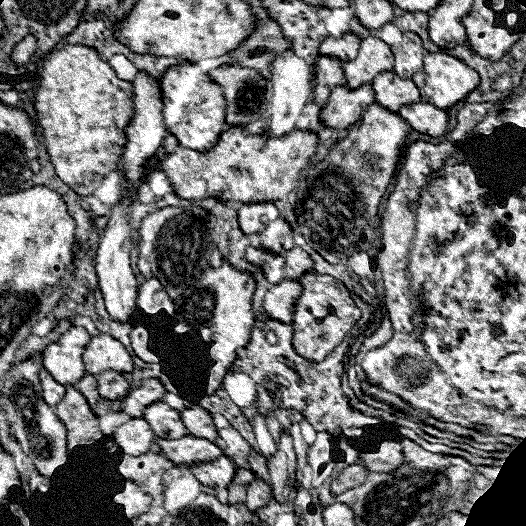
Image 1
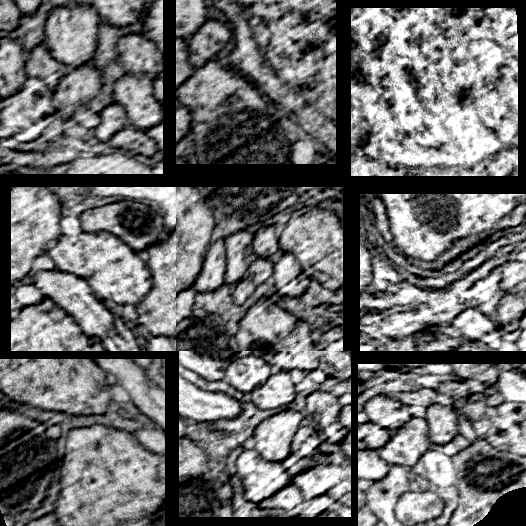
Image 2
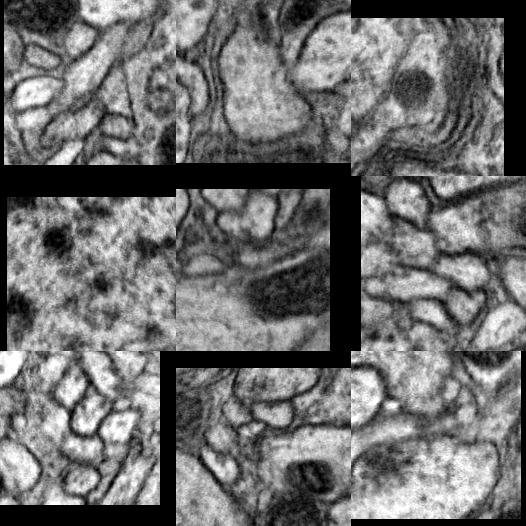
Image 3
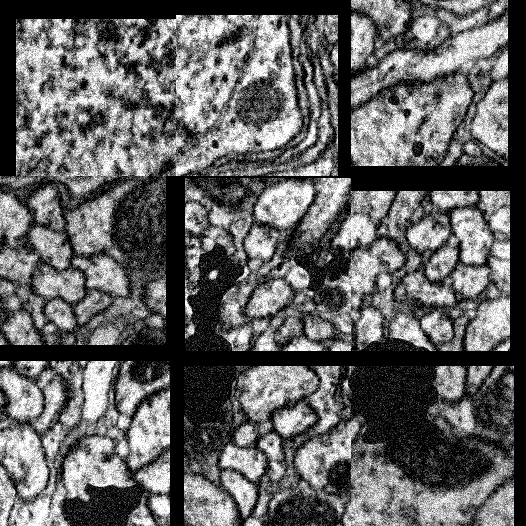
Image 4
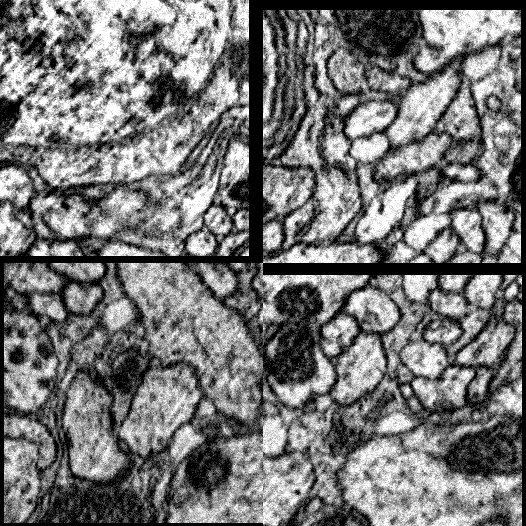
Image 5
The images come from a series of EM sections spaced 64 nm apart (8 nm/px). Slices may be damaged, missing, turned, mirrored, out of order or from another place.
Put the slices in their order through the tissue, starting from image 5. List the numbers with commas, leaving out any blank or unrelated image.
5, 3, 1, 2, 4

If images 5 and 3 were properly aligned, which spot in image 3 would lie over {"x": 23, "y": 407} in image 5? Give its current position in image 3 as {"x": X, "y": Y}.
{"x": 177, "y": 47}

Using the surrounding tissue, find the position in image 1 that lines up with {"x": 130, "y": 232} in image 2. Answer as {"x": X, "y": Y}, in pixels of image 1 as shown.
{"x": 234, "y": 110}

